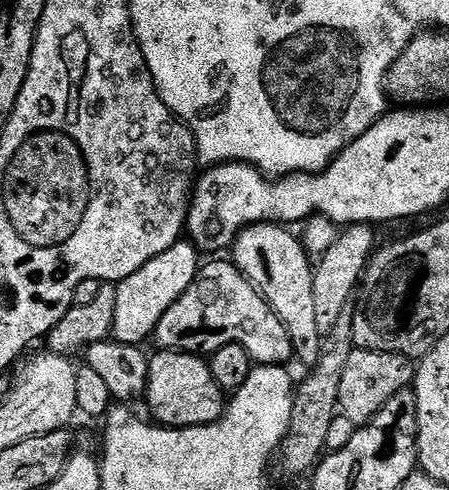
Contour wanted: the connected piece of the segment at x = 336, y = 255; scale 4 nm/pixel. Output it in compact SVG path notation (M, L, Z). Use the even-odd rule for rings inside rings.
M356 224L347 226L337 234L337 239L319 256L314 267L314 311L317 312L317 326L323 337L334 329L339 315L349 308L350 297L355 294L359 283L374 254L376 241L375 228L371 225Z

